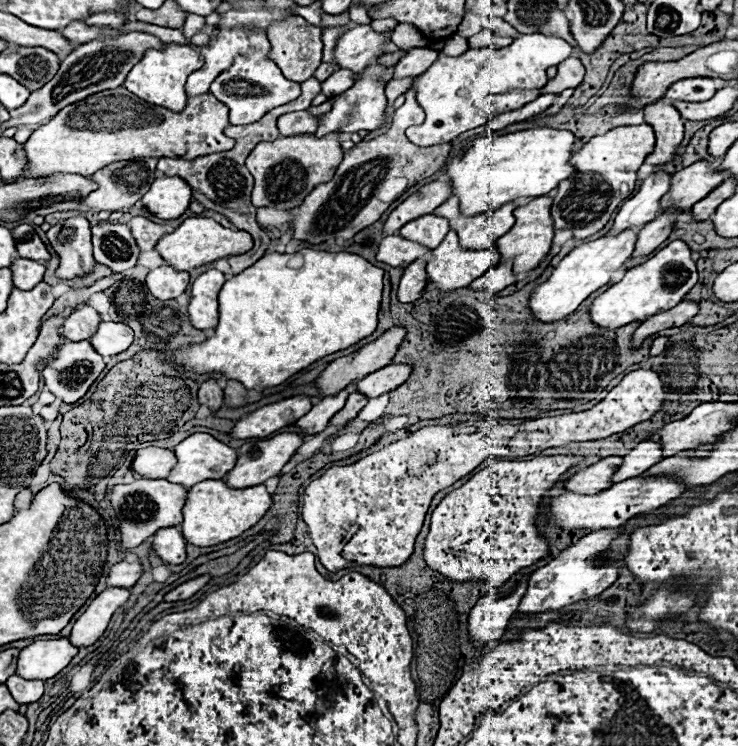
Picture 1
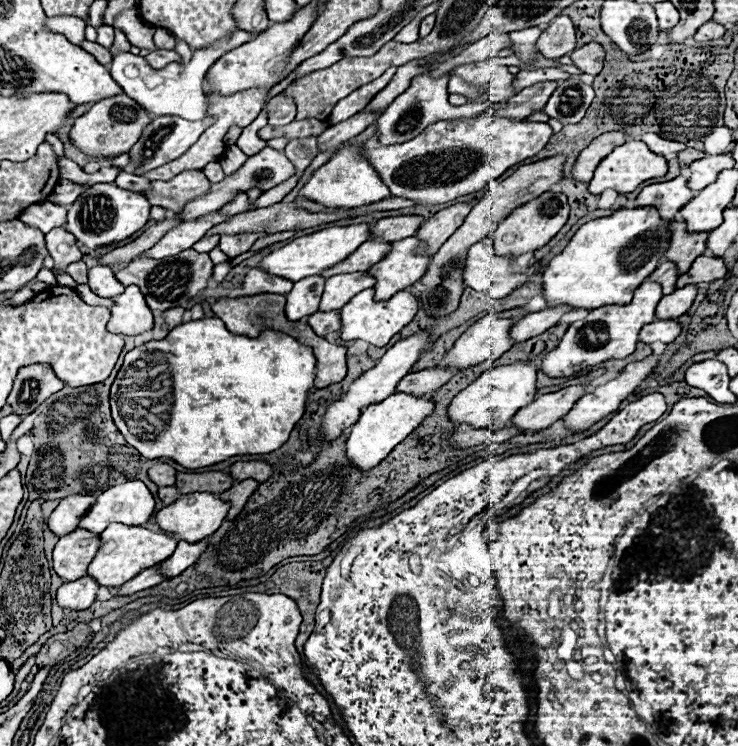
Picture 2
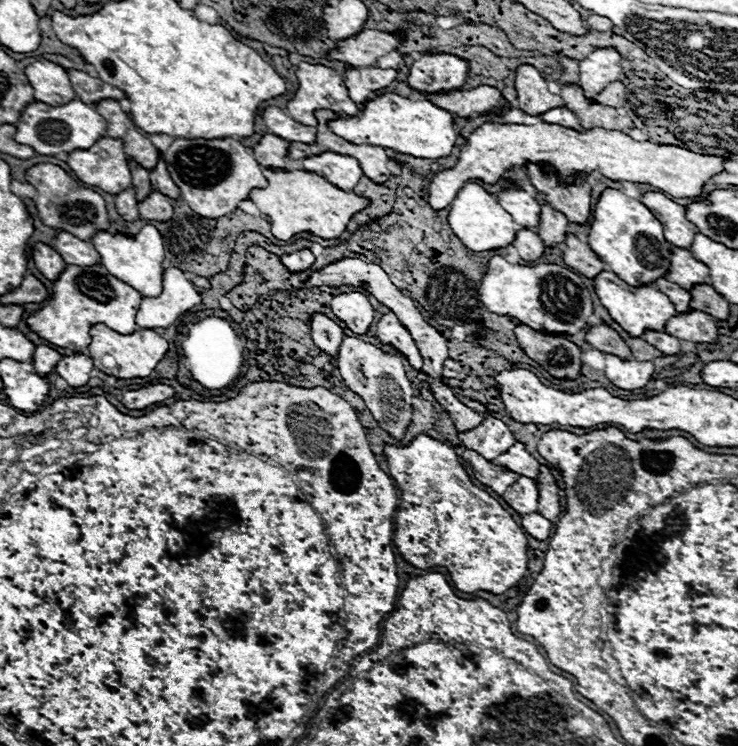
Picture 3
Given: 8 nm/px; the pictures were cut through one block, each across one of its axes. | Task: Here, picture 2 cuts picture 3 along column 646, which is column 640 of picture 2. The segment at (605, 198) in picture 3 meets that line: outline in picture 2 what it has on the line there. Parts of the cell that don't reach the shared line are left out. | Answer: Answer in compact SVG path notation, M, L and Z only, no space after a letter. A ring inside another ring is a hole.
M620 208L612 216L592 220L572 236L568 246L556 254L542 270L542 296L546 300L546 308L558 308L562 304L570 306L572 310L594 310L602 306L624 306L630 304L632 292L644 282L646 276L658 268L668 244L668 224L660 220L656 208Z

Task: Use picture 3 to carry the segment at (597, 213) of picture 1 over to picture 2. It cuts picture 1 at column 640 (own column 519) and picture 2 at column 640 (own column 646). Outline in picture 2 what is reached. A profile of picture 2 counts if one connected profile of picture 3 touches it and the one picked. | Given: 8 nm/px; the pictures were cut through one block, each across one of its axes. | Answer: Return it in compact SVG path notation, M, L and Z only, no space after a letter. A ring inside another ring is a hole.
M630 140L618 148L614 148L596 168L594 172L594 178L590 180L590 194L600 194L608 188L620 192L620 194L626 194L626 192L634 192L642 182L650 180L650 178L658 178L658 176L664 176L668 172L668 166L666 166L666 160L662 156L656 156L654 152L648 150L648 146L640 140Z

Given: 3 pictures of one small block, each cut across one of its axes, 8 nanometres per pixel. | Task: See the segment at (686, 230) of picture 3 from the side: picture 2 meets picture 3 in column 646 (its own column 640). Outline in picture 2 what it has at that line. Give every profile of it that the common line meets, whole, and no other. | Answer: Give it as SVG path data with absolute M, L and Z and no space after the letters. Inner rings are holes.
M678 176L670 182L646 186L636 198L634 206L654 206L662 220L674 220L674 214L694 196L694 192L686 186L686 178Z

